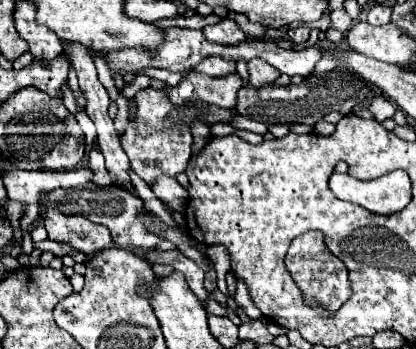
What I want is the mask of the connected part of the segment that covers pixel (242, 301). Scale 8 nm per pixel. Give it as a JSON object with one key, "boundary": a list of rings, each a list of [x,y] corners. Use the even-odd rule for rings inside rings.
{"boundary":[[[237,278],[237,289],[234,295],[234,299],[239,307],[244,309],[244,312],[250,319],[260,319],[263,317],[260,310],[253,303],[248,288],[243,280]]]}

